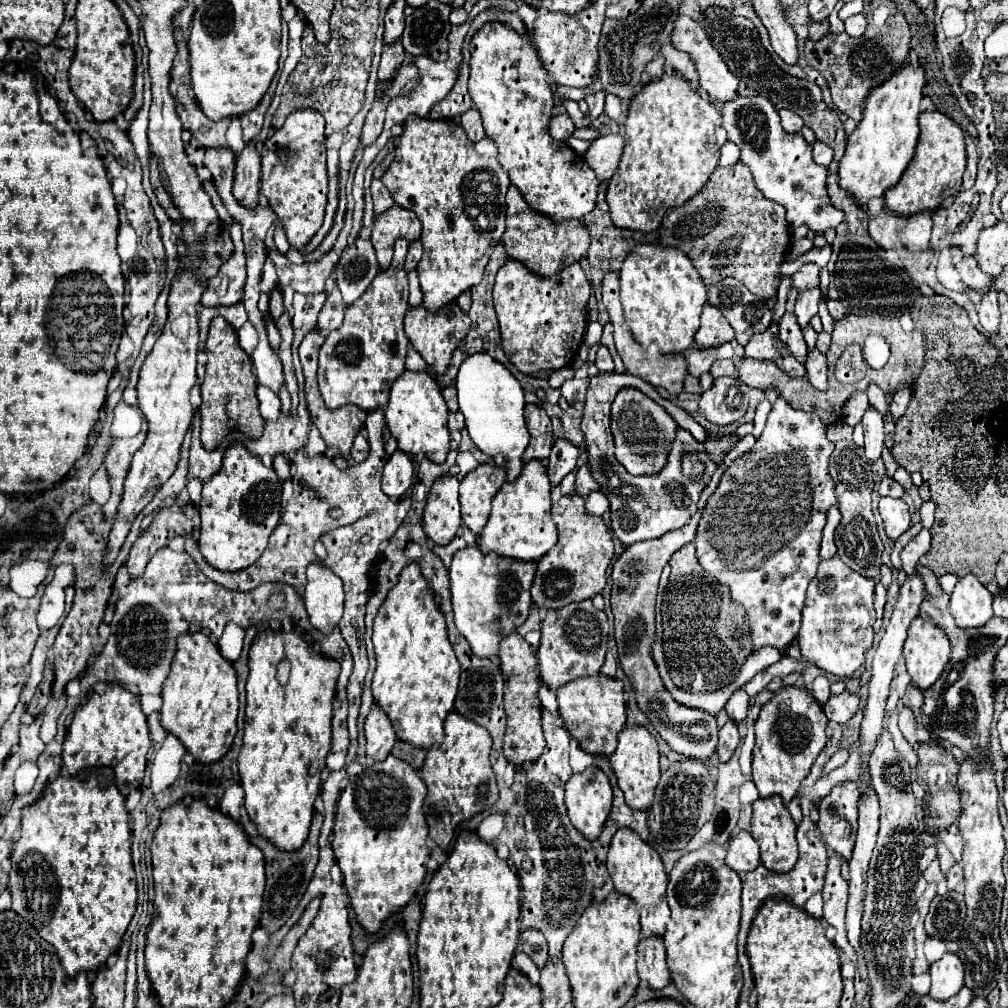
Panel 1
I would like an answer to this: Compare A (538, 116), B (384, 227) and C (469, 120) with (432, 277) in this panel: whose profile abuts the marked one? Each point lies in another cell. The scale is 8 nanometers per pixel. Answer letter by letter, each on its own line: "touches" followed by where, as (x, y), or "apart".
A: touches (498, 158)
B: touches (413, 212)
C: touches (467, 135)

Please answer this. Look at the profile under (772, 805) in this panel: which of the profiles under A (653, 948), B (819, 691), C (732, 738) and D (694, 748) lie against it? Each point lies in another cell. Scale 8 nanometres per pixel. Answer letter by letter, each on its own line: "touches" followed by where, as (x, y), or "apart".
A: apart
B: apart
C: apart
D: apart

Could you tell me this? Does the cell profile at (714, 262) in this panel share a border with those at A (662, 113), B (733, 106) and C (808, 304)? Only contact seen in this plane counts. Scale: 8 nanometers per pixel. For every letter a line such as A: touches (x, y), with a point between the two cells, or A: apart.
A: touches (688, 198)
B: touches (764, 194)
C: apart

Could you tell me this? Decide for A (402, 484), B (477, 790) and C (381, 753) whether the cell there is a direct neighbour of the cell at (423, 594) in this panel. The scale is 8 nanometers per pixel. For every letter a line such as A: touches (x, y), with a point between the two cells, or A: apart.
A: apart
B: touches (443, 730)
C: touches (389, 719)

